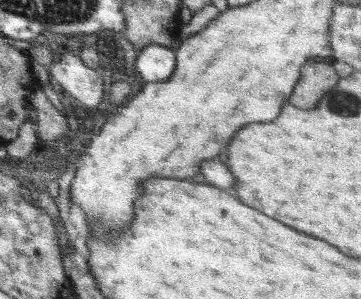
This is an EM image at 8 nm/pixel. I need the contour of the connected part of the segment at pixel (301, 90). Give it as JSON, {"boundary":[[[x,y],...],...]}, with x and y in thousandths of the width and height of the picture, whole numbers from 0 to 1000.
{"boundary":[[[864,197],[834,227],[834,258],[798,344],[837,365],[870,365],[898,311],[922,298],[942,264],[914,201]]]}

